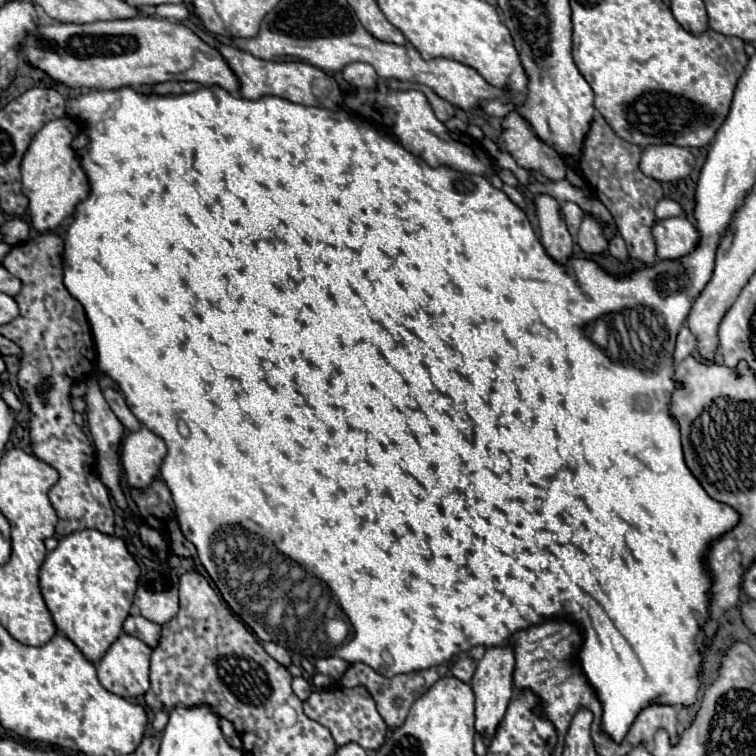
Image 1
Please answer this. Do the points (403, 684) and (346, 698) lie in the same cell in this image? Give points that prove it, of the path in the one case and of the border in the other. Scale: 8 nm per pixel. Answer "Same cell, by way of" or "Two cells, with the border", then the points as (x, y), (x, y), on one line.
Two cells, with the border (338, 684), (341, 688), (359, 686), (366, 688), (372, 699), (374, 699), (376, 709), (382, 716), (382, 719), (384, 719), (388, 731)

